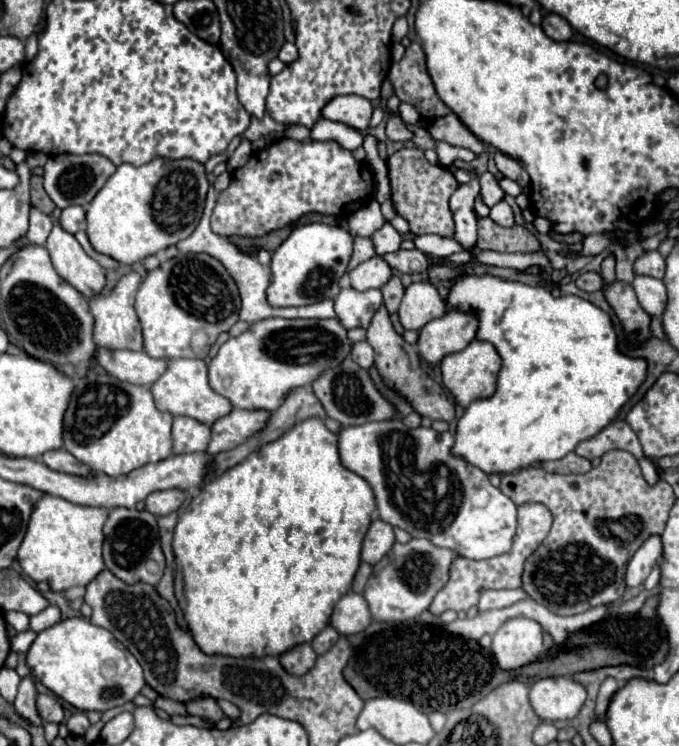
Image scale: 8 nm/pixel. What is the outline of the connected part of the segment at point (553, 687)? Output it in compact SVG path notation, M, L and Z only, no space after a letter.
M550 677L530 687L528 699L542 721L574 719L586 701L586 689L570 677Z

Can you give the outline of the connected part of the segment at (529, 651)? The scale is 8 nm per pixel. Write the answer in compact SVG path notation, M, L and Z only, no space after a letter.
M512 617L500 625L492 639L492 653L500 669L516 669L540 657L542 629L538 621L528 617Z

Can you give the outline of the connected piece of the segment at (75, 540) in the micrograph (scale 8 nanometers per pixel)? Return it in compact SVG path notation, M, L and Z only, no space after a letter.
M44 493L32 509L24 541L18 549L18 561L22 571L38 581L48 581L54 591L66 591L76 585L88 585L102 569L102 541L104 521L108 509L84 507L70 503L62 497Z

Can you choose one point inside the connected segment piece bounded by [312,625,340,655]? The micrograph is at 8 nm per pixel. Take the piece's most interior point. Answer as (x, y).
(327, 637)

